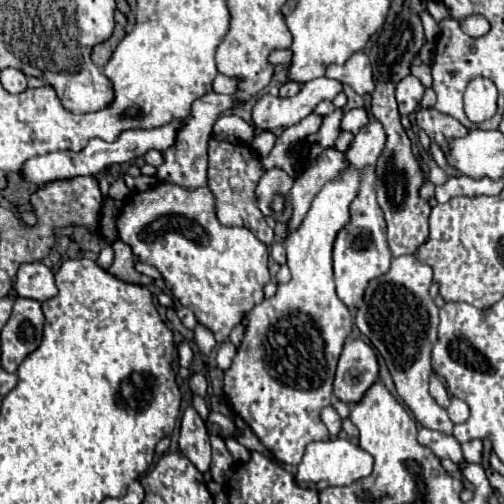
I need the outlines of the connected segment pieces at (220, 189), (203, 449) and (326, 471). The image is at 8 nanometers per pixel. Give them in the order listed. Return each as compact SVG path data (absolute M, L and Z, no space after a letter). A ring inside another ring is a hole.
M210 138L208 142L208 188L214 194L216 200L216 216L222 226L242 226L254 232L254 236L264 242L266 246L272 244L274 232L264 222L262 212L256 206L256 194L254 188L258 180L262 178L264 170L260 166L260 160L254 156L254 152L244 144L230 144L216 138Z
M188 406L182 414L182 426L180 426L180 450L186 454L186 458L200 470L206 472L210 468L210 440L208 430L204 426L204 420L198 416L198 412Z
M346 438L312 442L312 444L306 446L304 458L298 466L296 482L302 488L314 488L314 490L324 490L328 486L350 486L352 482L370 476L372 474L372 464L374 464L374 458L368 452L364 452L358 444L354 444Z

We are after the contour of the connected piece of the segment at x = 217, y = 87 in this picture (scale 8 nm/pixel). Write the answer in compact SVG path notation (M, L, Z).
M218 74L216 78L214 78L214 82L212 82L212 88L214 88L214 92L218 92L218 94L232 94L232 92L236 92L236 80L234 78L228 78L228 76L224 76L224 74Z

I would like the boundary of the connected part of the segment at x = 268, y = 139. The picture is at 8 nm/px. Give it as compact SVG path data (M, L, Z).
M262 132L260 136L254 138L252 142L252 148L258 152L260 158L266 158L270 154L270 150L274 148L274 142L276 142L276 136L274 134L268 134L268 132Z

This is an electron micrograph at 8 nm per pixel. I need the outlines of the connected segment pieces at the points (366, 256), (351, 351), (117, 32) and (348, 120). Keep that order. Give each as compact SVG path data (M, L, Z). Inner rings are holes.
M366 168L360 182L360 192L350 206L350 224L340 230L334 242L334 274L336 274L336 292L338 298L348 306L356 308L364 296L368 282L376 276L386 274L390 268L390 248L386 244L386 222L384 214L376 202L376 174L374 168Z
M348 340L338 360L334 396L346 404L358 402L378 380L376 354L362 340Z
M116 12L116 14L114 14L114 20L116 20L114 34L112 34L106 42L94 46L94 50L92 50L92 62L94 62L98 68L102 68L102 66L110 60L110 56L112 56L112 52L116 50L118 42L124 38L124 26L126 26L126 18L124 18L124 14Z
M354 108L354 110L348 110L348 112L344 114L344 118L342 118L342 122L340 122L340 128L346 130L346 132L356 134L362 126L366 126L366 122L368 122L368 114L366 114L366 110L362 110L362 108Z

